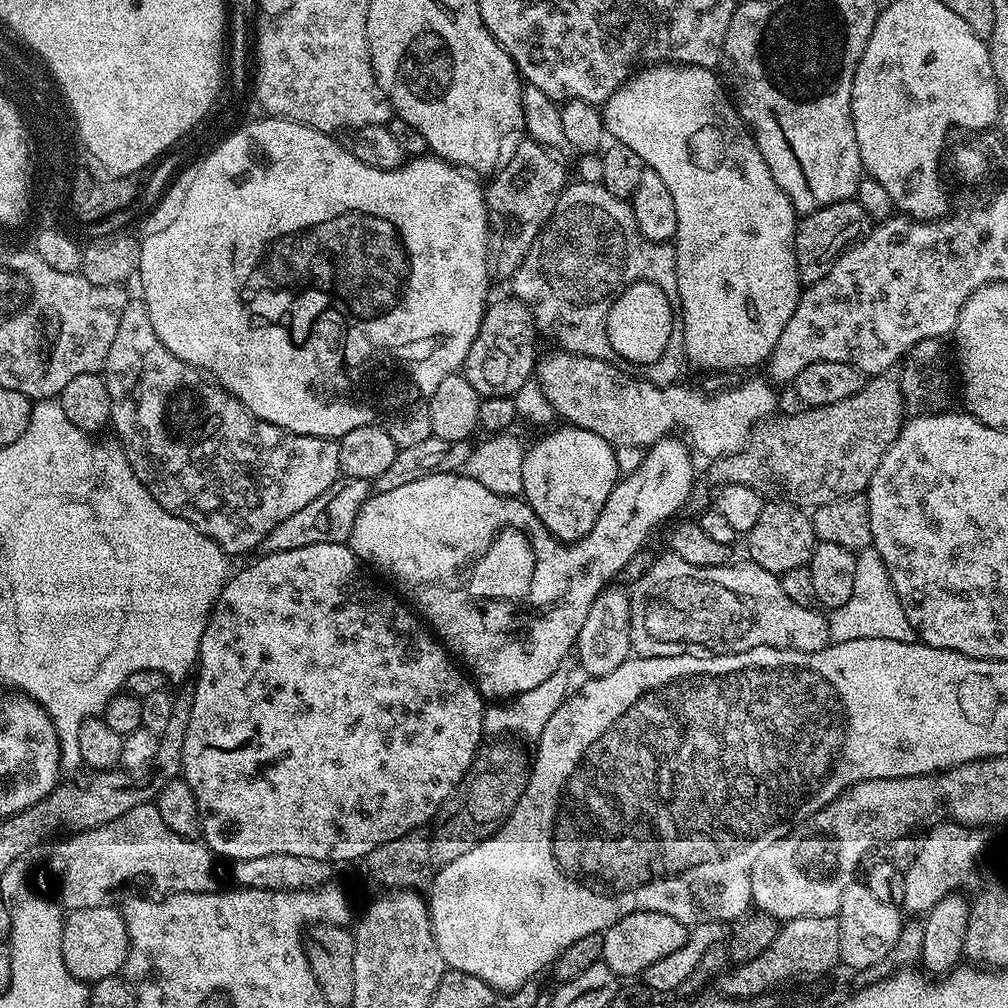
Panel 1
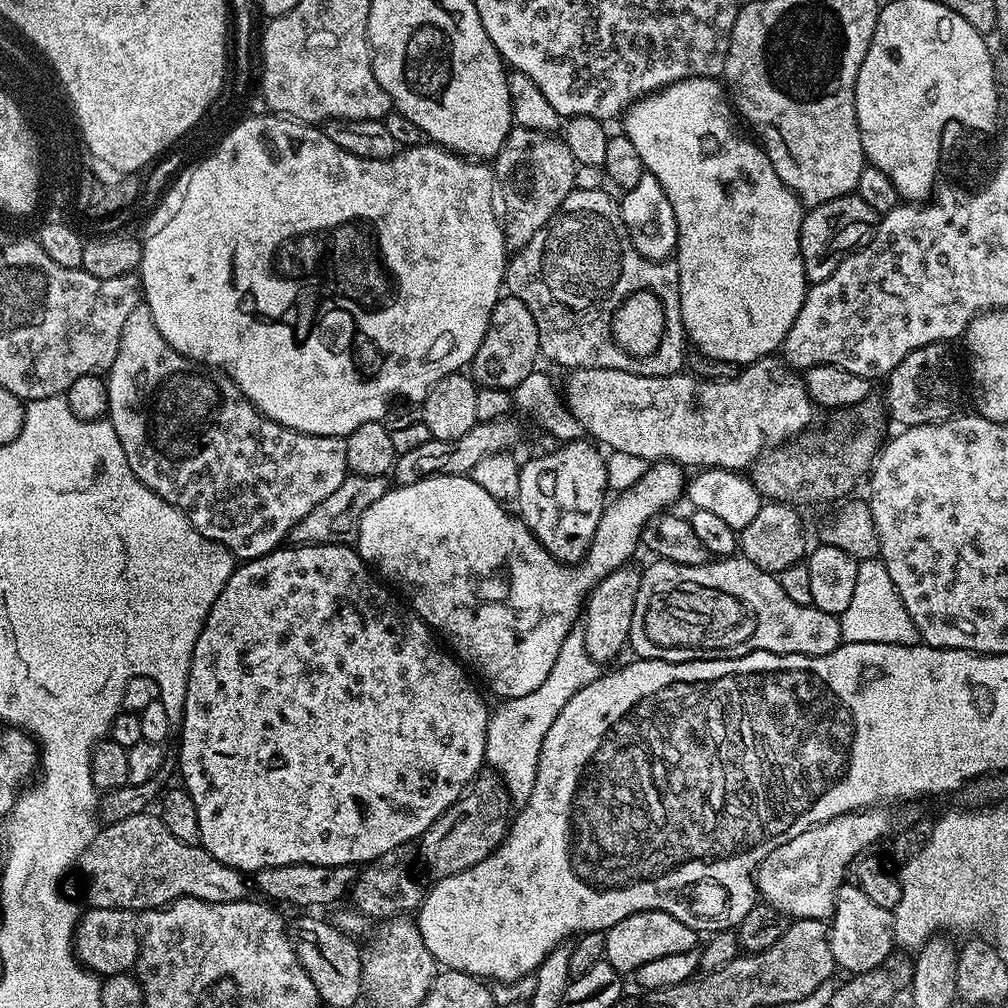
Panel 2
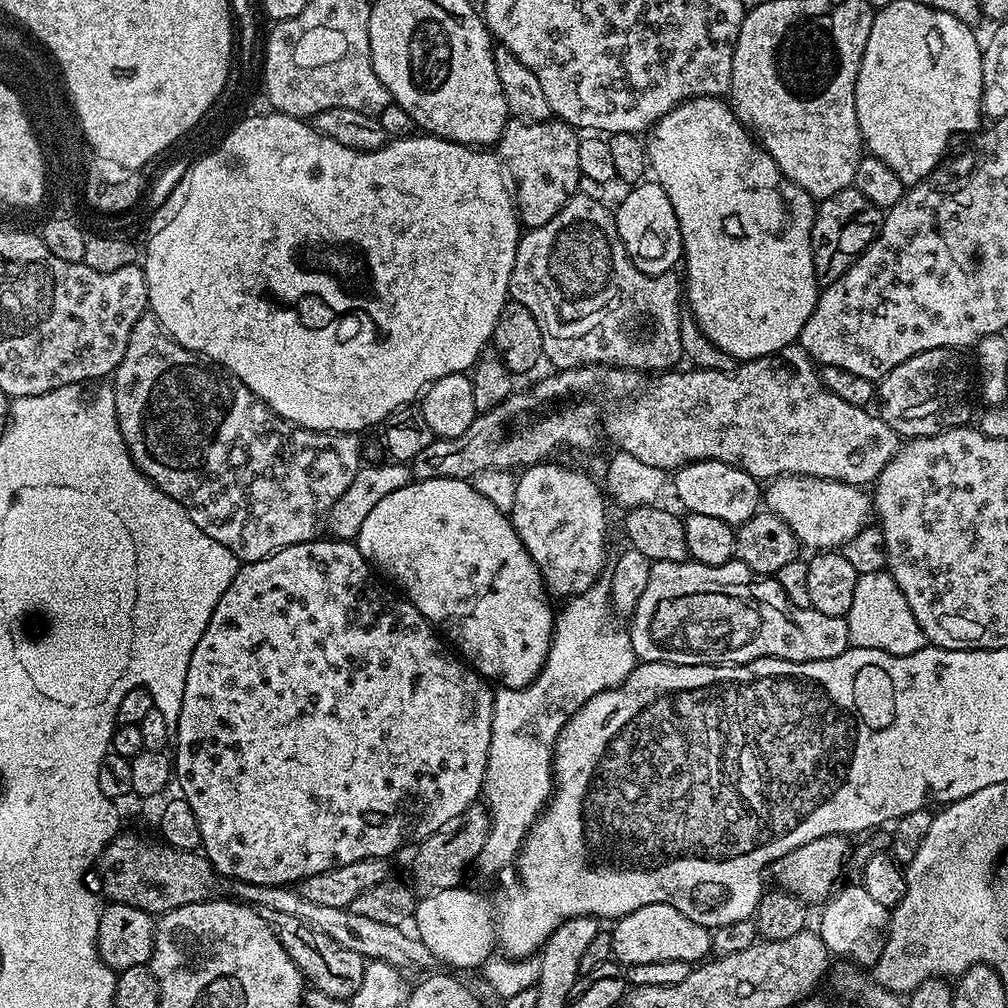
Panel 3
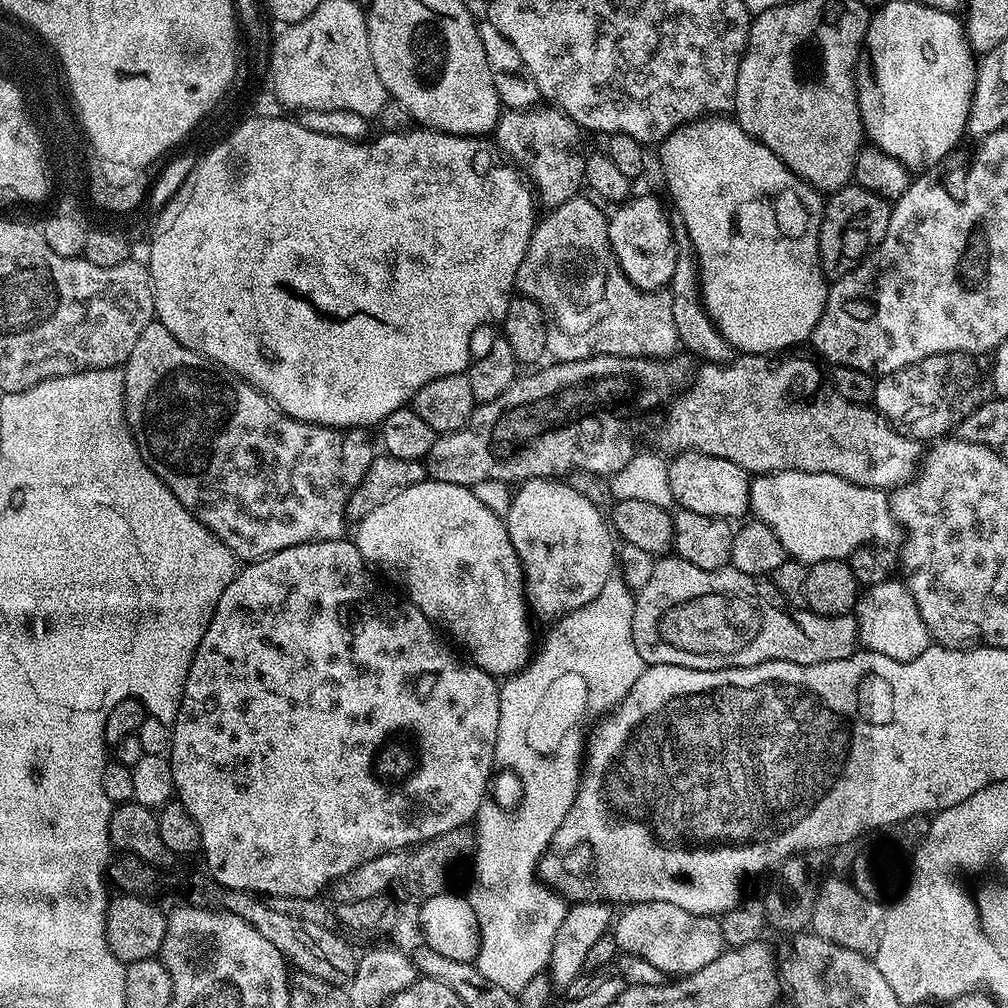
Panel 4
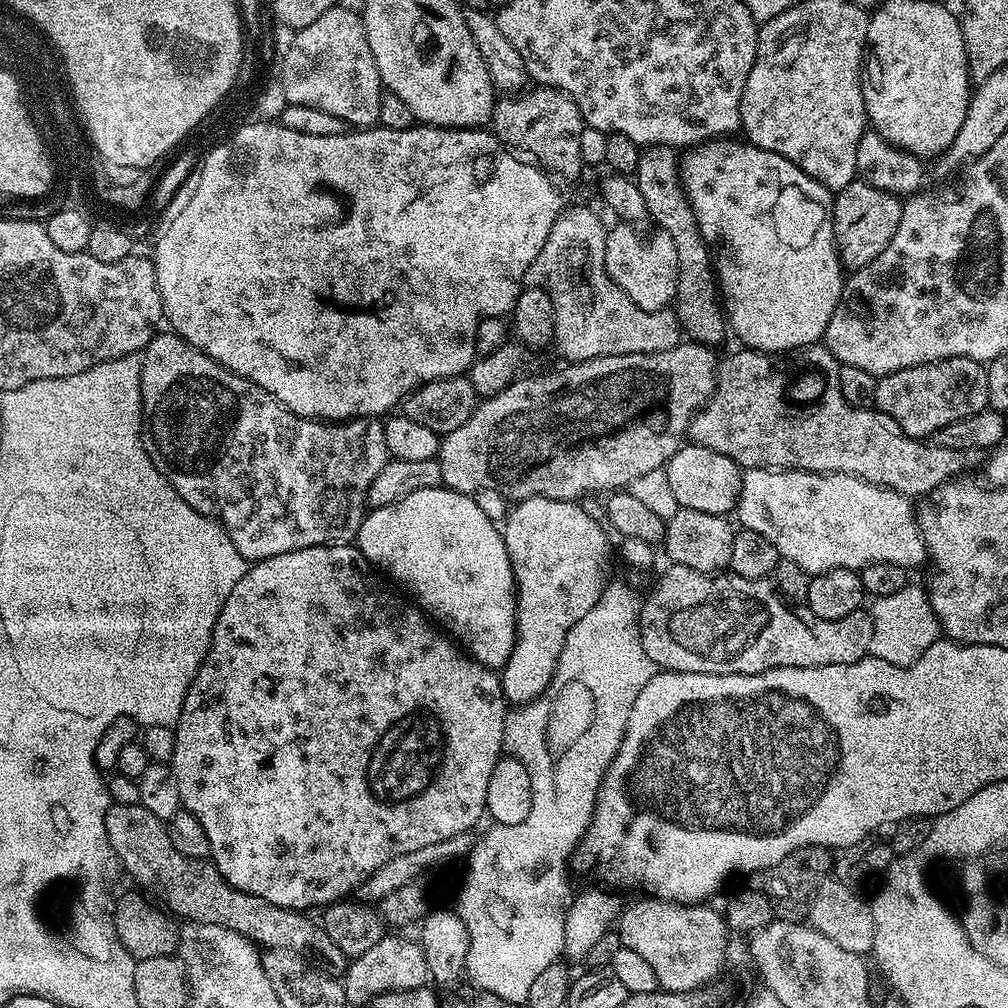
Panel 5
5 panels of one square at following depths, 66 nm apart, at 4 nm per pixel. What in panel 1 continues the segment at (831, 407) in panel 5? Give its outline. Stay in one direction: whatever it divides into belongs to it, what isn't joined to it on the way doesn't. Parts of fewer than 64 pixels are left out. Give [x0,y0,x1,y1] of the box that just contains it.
[536,351,777,460]

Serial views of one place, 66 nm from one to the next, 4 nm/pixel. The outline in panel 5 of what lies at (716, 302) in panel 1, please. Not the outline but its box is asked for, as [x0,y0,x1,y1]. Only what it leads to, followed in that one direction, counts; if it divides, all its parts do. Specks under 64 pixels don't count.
[680,138,846,354]

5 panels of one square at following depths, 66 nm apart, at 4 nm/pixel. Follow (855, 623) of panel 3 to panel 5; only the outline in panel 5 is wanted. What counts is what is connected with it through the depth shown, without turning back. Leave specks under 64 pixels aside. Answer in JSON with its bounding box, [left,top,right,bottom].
[869,582,941,668]

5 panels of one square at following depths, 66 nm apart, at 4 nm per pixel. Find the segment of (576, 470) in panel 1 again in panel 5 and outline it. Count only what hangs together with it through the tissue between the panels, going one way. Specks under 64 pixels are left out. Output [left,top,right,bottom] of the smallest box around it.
[499,496,609,705]

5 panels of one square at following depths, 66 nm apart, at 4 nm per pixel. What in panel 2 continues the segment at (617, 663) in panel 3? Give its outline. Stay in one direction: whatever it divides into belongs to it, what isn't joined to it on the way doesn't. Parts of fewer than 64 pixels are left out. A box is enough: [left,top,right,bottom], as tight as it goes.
[484,630,602,802]

